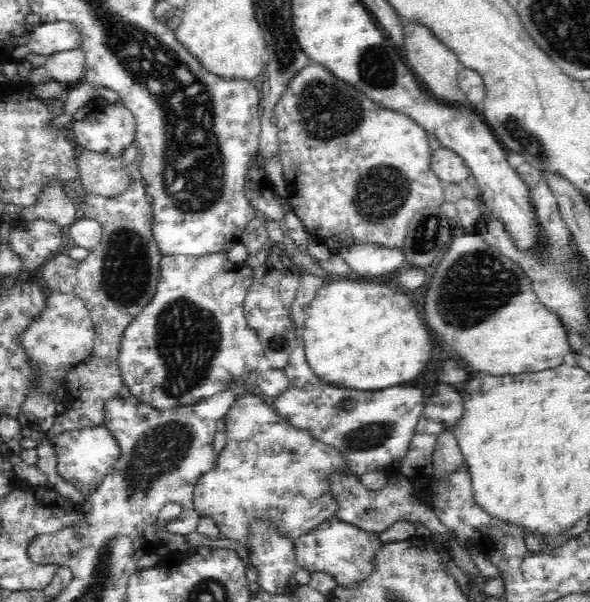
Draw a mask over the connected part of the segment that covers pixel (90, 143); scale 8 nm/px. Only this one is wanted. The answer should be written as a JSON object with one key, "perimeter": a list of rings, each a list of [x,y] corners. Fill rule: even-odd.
{"perimeter":[[[95,97],[74,113],[71,129],[84,150],[121,158],[135,139],[135,124],[135,118],[127,107],[123,107],[121,103],[109,105],[104,99]]]}

